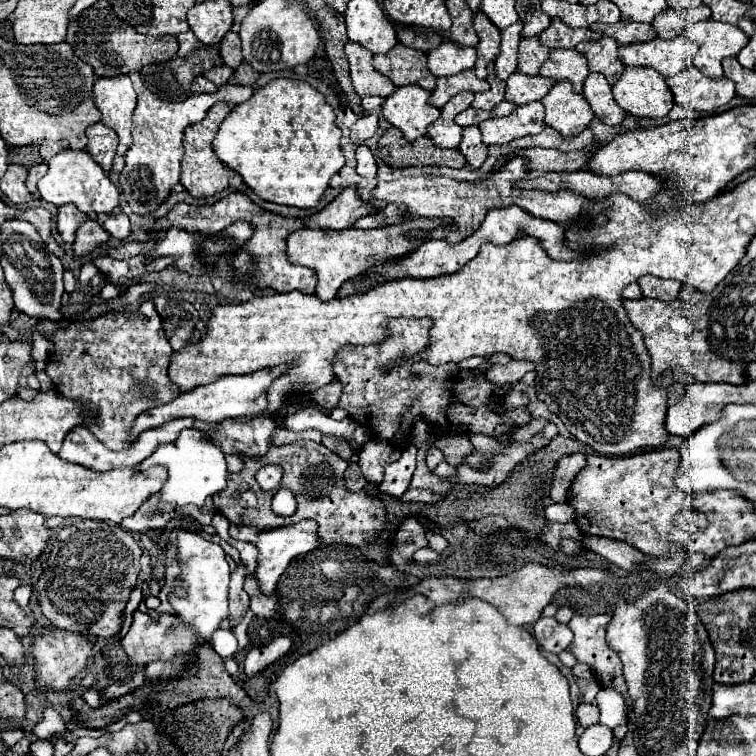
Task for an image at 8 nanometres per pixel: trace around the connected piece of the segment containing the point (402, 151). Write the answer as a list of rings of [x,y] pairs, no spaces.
[[[395,127],[387,129],[379,139],[379,157],[389,167],[411,167],[411,165],[445,165],[461,169],[467,161],[457,149],[441,149],[429,141],[429,137],[419,137],[409,143],[403,133]]]

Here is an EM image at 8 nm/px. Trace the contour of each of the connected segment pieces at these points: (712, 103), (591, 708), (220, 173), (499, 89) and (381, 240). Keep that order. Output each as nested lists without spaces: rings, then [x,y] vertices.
[[[687,67],[665,81],[675,97],[675,103],[691,111],[711,113],[735,97],[735,87],[729,79],[709,79],[695,67]]]
[[[581,703],[575,711],[577,715],[577,721],[581,727],[591,727],[595,723],[599,723],[599,709],[595,705],[589,705],[589,703]]]
[[[217,103],[213,105],[205,119],[201,123],[189,125],[185,129],[185,137],[183,137],[183,149],[185,149],[185,157],[181,161],[181,185],[189,191],[189,195],[193,197],[213,197],[215,193],[221,193],[223,189],[229,187],[229,179],[233,175],[233,171],[223,165],[215,153],[213,153],[213,137],[217,135],[217,129],[221,125],[221,121],[231,113],[231,107],[227,103]]]
[[[491,63],[491,71],[489,71],[489,85],[491,89],[485,91],[485,93],[475,93],[475,99],[473,99],[473,105],[475,109],[493,109],[495,105],[499,105],[503,101],[503,95],[505,95],[505,81],[497,79],[495,73],[493,73],[493,63]]]
[[[407,219],[401,225],[389,225],[379,229],[341,229],[341,231],[313,231],[301,229],[289,235],[287,239],[287,257],[293,263],[307,265],[317,271],[317,297],[321,301],[331,301],[339,287],[359,275],[359,271],[367,271],[371,263],[383,263],[383,259],[399,259],[399,255],[407,255],[407,251],[415,251],[423,237],[415,237],[413,231],[433,231],[445,227],[447,221],[441,219]]]

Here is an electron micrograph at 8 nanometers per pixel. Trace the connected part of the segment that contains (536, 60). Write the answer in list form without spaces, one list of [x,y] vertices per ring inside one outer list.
[[[527,37],[519,43],[519,65],[517,65],[517,69],[525,75],[539,75],[539,69],[547,57],[549,57],[549,49],[543,47],[537,37]]]

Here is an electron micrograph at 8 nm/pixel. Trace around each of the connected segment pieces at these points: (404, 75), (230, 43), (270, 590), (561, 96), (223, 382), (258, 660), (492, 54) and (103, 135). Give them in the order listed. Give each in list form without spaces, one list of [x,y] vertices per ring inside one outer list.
[[[397,43],[389,53],[375,55],[373,67],[399,85],[419,85],[425,91],[435,89],[435,77],[427,69],[427,57],[423,51]]]
[[[229,31],[229,33],[223,37],[223,41],[221,41],[221,45],[219,45],[219,55],[221,55],[223,63],[225,63],[227,67],[231,67],[231,69],[237,69],[237,67],[241,65],[243,55],[241,55],[241,41],[239,41],[239,35],[237,35],[237,33]]]
[[[299,521],[295,525],[289,527],[277,527],[273,531],[255,531],[253,527],[243,527],[243,525],[229,525],[229,537],[237,539],[237,541],[247,541],[253,543],[259,551],[257,557],[257,571],[255,577],[259,581],[259,589],[263,595],[275,595],[275,585],[279,581],[279,577],[283,575],[283,571],[287,569],[287,565],[291,563],[291,559],[305,555],[307,551],[319,547],[319,539],[317,539],[317,523],[315,521]]]
[[[557,81],[541,103],[545,107],[545,125],[567,139],[579,135],[595,117],[585,97],[573,93],[569,81]]]
[[[285,365],[275,367],[275,369],[261,369],[249,375],[227,375],[221,377],[209,385],[201,385],[195,387],[189,393],[181,393],[177,399],[169,401],[167,405],[157,405],[149,411],[145,411],[143,415],[139,415],[133,423],[131,435],[129,435],[129,443],[135,441],[135,437],[139,437],[143,431],[147,429],[155,429],[171,419],[179,419],[179,417],[191,417],[191,419],[199,419],[199,421],[211,421],[217,423],[221,419],[235,419],[235,417],[247,417],[247,415],[257,415],[259,411],[267,409],[267,389],[271,385],[273,379],[277,379],[283,371],[287,371]]]
[[[275,637],[271,643],[261,645],[261,647],[251,647],[251,651],[245,657],[245,675],[247,677],[255,677],[259,673],[263,673],[267,667],[271,667],[273,663],[277,663],[281,657],[287,655],[287,651],[291,649],[293,641],[291,637]]]
[[[477,13],[473,19],[473,27],[479,35],[479,43],[477,43],[477,63],[475,63],[475,73],[479,79],[487,77],[487,63],[493,61],[499,55],[499,29],[487,19],[483,17],[483,13]]]
[[[95,123],[91,127],[87,127],[85,131],[89,143],[87,143],[87,153],[105,169],[111,171],[111,163],[115,157],[115,149],[117,149],[117,135],[115,131],[111,131],[109,127],[105,127],[103,123]]]

